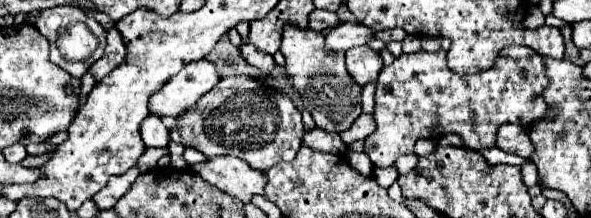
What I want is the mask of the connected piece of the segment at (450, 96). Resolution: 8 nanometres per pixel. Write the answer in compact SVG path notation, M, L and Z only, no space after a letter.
M506 46L500 50L496 62L492 68L458 76L452 72L446 64L446 52L424 52L418 50L414 54L402 54L398 56L390 66L384 66L376 80L376 106L374 106L374 120L376 130L364 140L366 142L366 154L372 160L374 166L392 166L400 154L412 154L414 144L420 138L438 140L444 134L458 134L466 148L472 150L488 150L496 146L496 132L502 124L520 124L530 126L536 122L536 118L542 118L546 112L546 102L542 98L542 90L546 88L546 74L542 56L526 46Z

